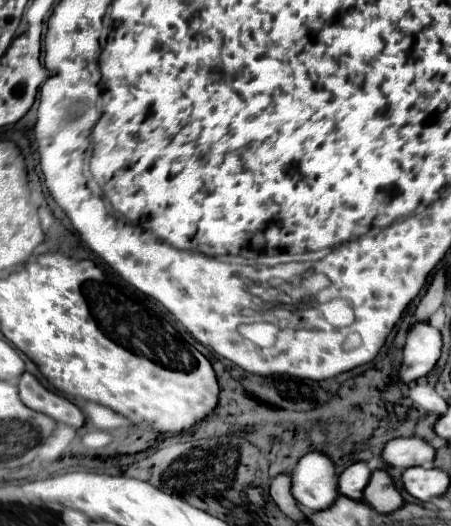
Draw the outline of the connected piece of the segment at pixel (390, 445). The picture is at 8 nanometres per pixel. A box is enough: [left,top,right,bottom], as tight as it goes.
[382,437,434,469]

